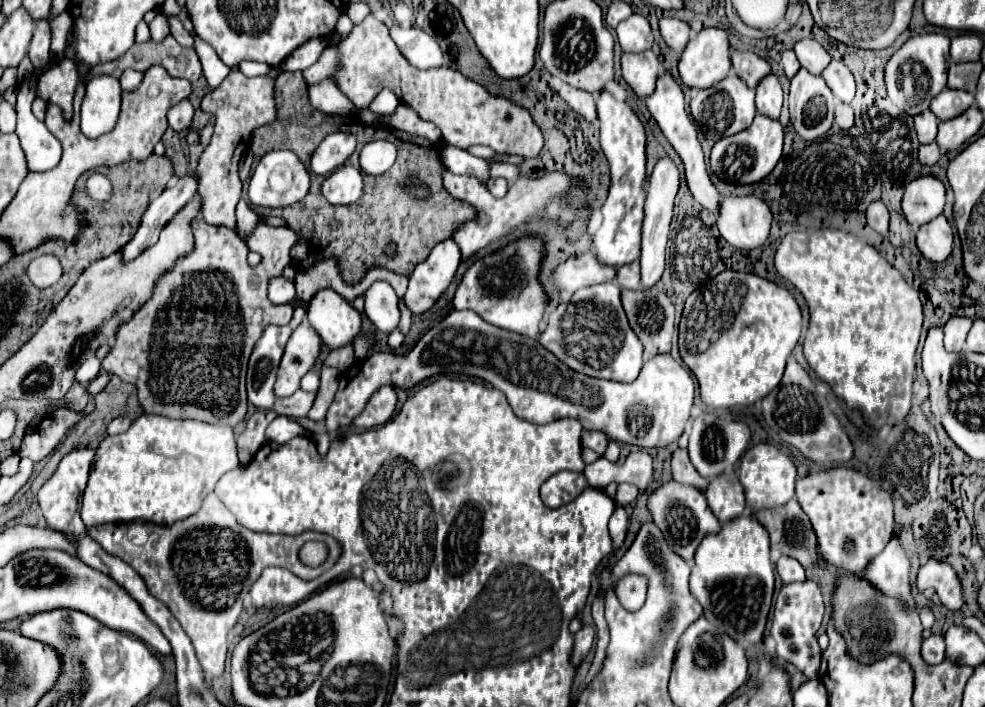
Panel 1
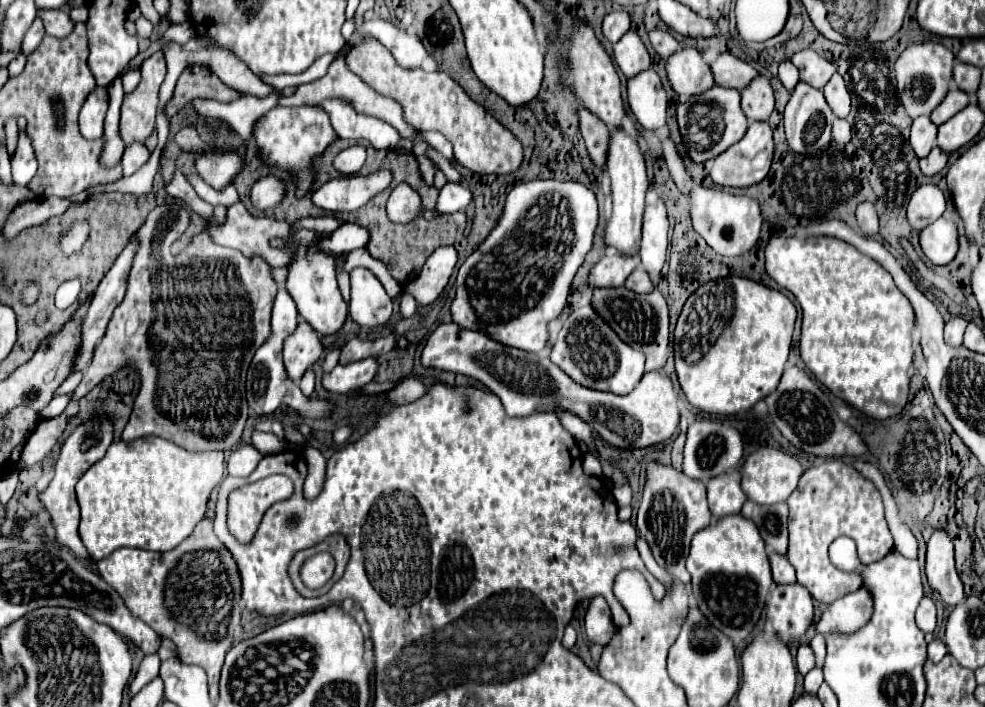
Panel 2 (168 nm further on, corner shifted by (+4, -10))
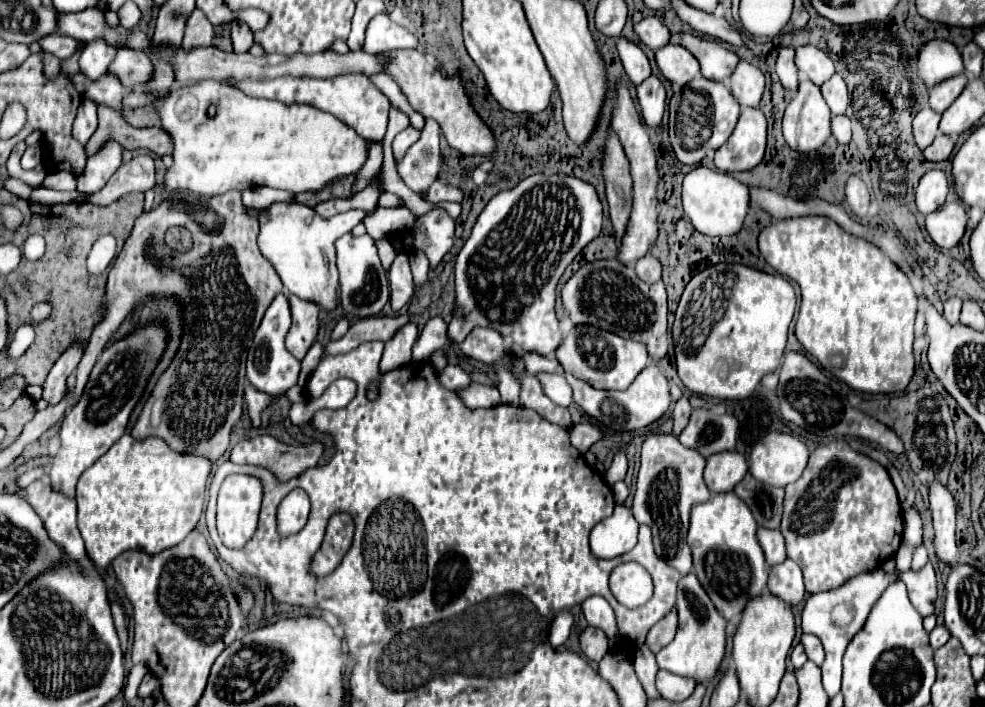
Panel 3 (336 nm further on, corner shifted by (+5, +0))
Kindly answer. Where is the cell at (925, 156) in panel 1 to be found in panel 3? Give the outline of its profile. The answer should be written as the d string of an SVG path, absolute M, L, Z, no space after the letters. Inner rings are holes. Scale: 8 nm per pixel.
M938 134L936 140L934 140L934 144L924 150L924 156L926 156L928 162L942 162L942 160L950 158L952 150L954 150L954 142L948 136Z

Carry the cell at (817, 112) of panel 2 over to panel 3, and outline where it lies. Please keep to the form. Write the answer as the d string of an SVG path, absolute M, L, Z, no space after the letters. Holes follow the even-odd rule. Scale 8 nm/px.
M802 80L784 112L784 140L796 152L818 150L830 136L830 108L810 80Z

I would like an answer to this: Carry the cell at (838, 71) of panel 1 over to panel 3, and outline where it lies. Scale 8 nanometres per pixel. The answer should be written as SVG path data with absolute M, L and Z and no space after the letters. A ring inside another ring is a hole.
M834 74L828 82L824 82L820 86L820 90L822 90L822 96L832 110L832 116L846 112L846 108L850 104L850 96L848 96L848 90L846 90L846 82L842 80L840 74Z

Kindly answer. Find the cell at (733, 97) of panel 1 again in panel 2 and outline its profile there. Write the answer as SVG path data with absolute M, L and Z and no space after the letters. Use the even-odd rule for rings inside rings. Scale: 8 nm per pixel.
M713 86L699 96L691 96L687 102L677 106L677 122L681 140L693 162L707 162L729 146L739 142L747 132L747 118L741 108L741 92L733 88Z

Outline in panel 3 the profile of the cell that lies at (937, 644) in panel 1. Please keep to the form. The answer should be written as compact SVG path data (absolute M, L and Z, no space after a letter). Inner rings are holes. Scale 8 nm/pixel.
M936 626L936 628L930 632L930 644L932 644L934 650L940 648L940 646L944 646L944 644L948 642L948 638L950 638L950 632L948 632L946 626Z

